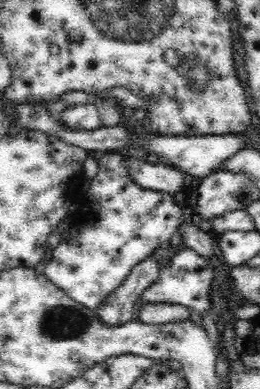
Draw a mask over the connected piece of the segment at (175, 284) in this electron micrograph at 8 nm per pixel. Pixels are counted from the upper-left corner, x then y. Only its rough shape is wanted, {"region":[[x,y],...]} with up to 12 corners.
{"region":[[180,248],[141,295],[210,311],[214,269]]}

